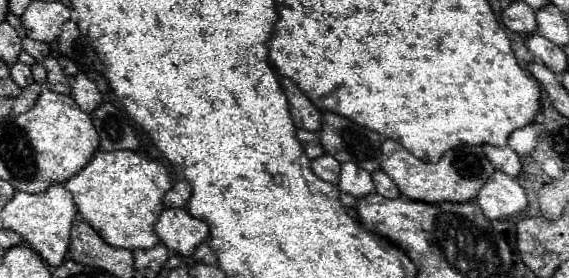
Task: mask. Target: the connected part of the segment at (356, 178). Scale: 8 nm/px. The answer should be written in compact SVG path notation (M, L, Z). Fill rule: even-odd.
M344 162L342 170L340 170L340 178L338 178L338 190L354 194L356 198L366 196L366 194L374 192L372 176L364 168L360 168L358 164Z

